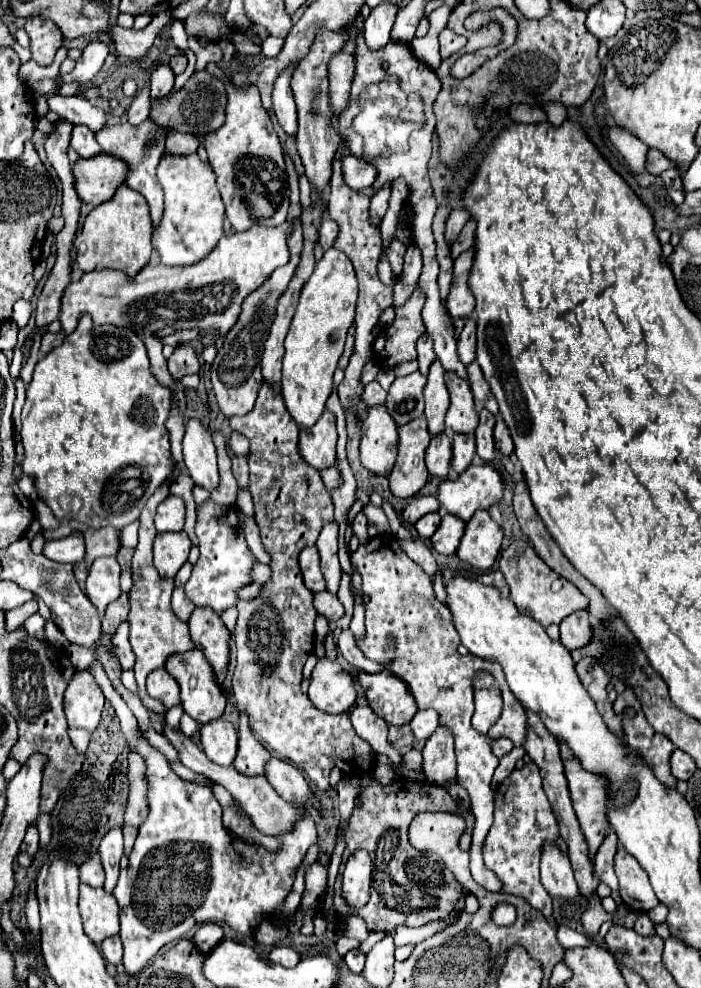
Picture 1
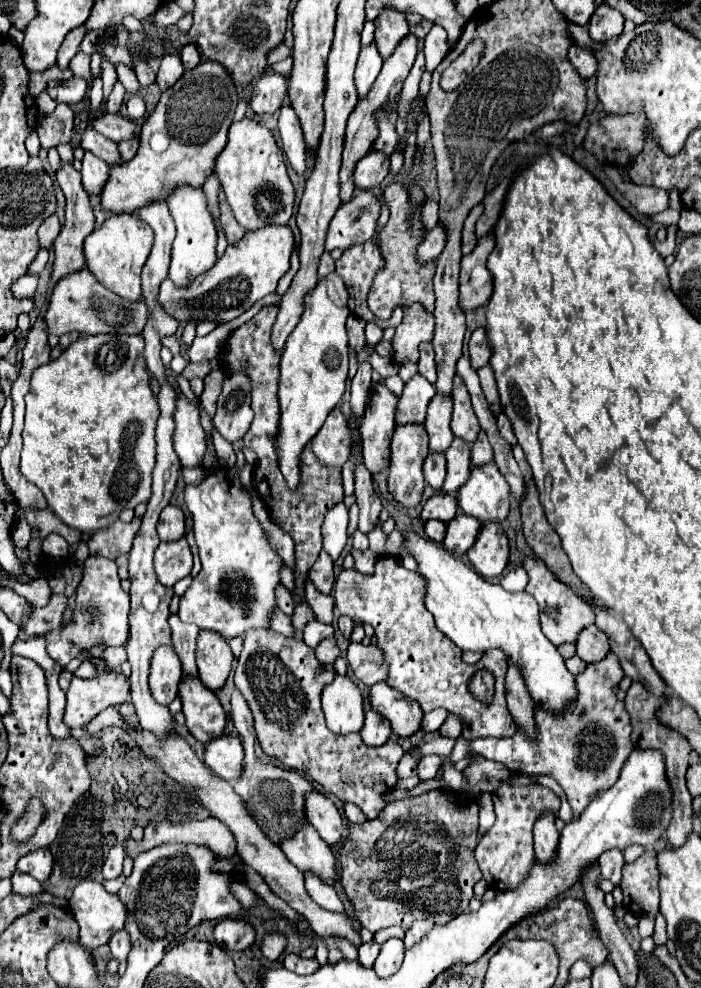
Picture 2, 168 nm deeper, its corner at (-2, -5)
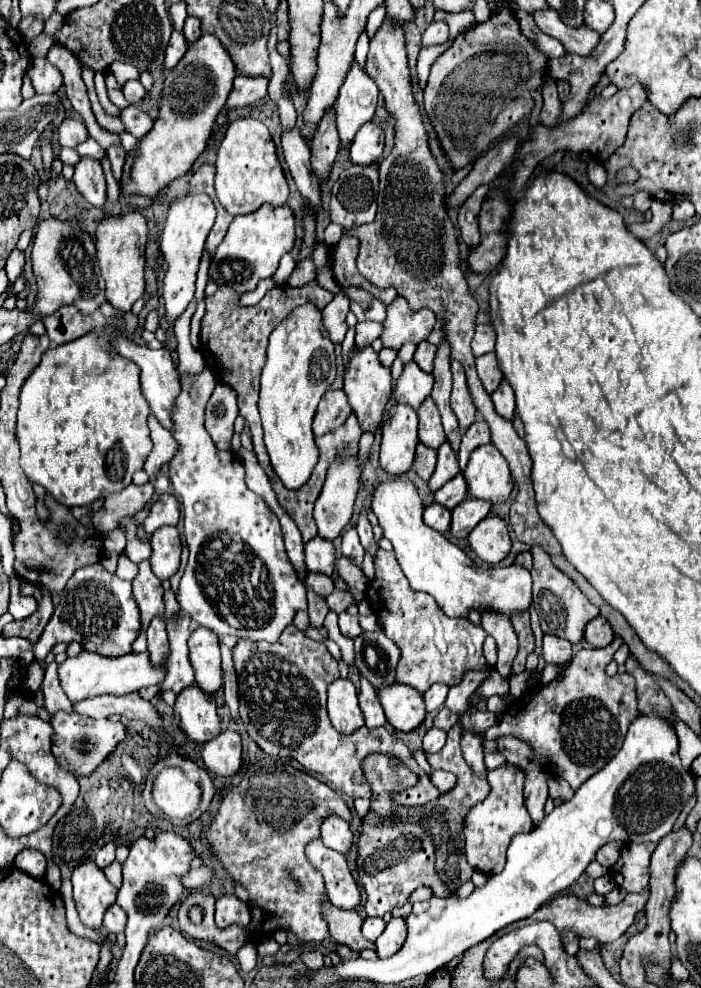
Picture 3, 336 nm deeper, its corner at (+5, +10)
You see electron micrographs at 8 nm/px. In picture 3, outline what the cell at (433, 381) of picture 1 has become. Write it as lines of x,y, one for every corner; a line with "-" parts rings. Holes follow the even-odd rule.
427,397
427,401
423,401
417,415
419,415
419,441
427,447
437,449
445,441
445,437
443,437
439,409
431,397

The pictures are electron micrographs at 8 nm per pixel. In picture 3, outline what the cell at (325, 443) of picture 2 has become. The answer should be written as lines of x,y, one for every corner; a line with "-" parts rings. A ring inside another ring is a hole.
329,389
317,407
315,419
313,419
313,433
315,437
329,433
331,429
337,429
343,425
343,421
351,415
351,407
347,403
345,391
333,391

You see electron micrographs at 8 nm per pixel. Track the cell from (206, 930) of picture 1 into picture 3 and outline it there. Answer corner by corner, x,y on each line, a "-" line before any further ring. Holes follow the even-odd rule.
221,895
217,899
217,909
215,909
215,923
217,927
229,927
229,925
239,925
243,929
249,929
251,923
251,911
249,907
239,901
235,895

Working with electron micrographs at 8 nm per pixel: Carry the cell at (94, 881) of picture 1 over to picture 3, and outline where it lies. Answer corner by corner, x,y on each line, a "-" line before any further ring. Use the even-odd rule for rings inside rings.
113,861
111,865
107,865
107,867
103,869
103,873
105,873
105,877
107,877
115,887
121,885
121,863
119,863
119,861

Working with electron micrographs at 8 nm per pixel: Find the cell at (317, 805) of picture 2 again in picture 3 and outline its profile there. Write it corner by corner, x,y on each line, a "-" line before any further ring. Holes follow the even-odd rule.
333,813
333,815
329,815
329,817
323,819
321,839
323,839
323,843
329,849
335,849
335,851
339,851
339,853
345,855
349,851
349,847
351,847
353,833
349,829
349,823
343,821
343,819
339,819
339,817
335,817
335,813

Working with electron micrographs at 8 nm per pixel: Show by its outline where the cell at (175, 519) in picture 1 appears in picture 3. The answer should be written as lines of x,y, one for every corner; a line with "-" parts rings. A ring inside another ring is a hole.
163,493
153,503
147,519
143,521
143,527
147,535
151,535
155,529
163,525
177,525
177,521
179,521
179,501
173,495

